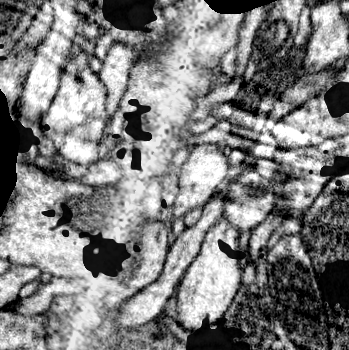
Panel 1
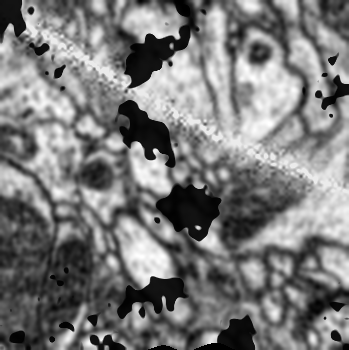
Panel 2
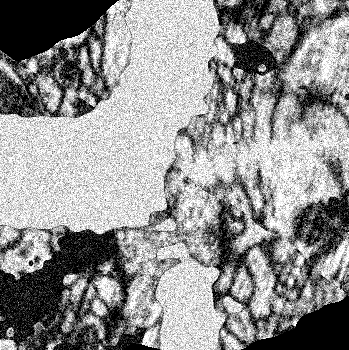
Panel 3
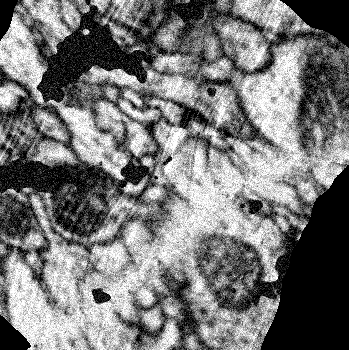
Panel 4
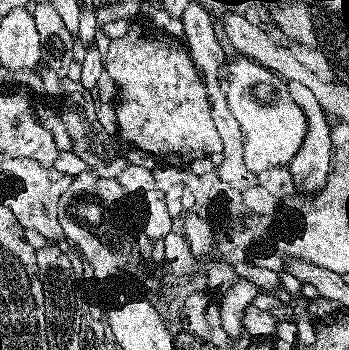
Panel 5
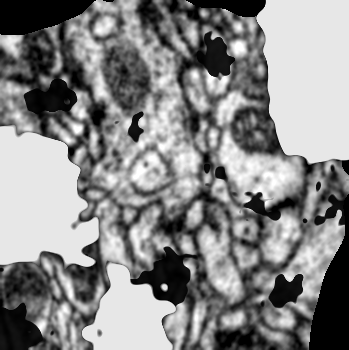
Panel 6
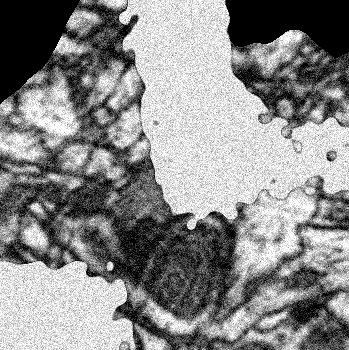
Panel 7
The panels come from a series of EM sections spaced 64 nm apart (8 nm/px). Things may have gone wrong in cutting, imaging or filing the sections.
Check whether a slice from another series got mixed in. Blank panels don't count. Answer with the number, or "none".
7

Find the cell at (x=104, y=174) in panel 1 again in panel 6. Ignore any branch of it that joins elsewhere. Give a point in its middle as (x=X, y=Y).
(x=247, y=259)

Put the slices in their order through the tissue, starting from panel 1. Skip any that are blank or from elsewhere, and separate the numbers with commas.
1, 2, 5, 3, 6, 4

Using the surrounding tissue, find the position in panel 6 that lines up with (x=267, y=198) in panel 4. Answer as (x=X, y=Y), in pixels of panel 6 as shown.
(x=203, y=86)

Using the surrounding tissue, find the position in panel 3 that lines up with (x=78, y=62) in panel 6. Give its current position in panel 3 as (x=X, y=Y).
(x=117, y=320)

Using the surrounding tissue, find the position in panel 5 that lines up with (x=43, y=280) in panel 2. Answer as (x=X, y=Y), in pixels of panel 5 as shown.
(x=42, y=312)

